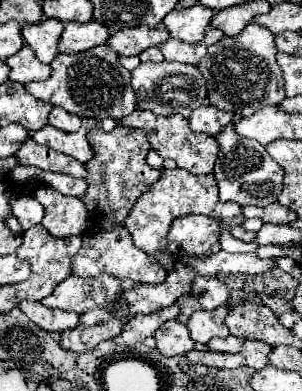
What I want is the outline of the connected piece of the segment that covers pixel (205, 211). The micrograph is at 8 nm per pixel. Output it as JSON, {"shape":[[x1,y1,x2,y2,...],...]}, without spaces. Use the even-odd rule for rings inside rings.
{"shape":[[175,169,163,171,163,177,147,191,143,193,143,197,137,201,135,209,129,213,127,221,123,223,127,227,127,231,131,233,135,245,145,251,149,257,153,257,161,269,165,269,165,273,175,271,175,257,167,247,167,233,171,223,177,217,183,215,207,215,207,217,215,217,215,219,229,219,241,213,241,207,235,203,223,203,217,195,217,183,215,177,209,175,191,175,183,169]]}

